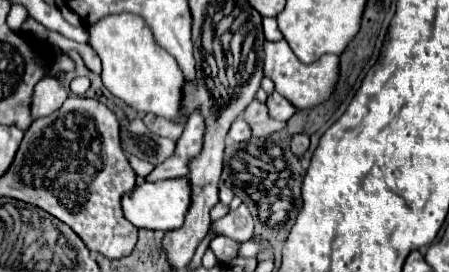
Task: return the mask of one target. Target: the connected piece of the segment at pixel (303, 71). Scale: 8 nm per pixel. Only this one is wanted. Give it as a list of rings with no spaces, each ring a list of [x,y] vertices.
[[[286,40],[264,42],[264,54],[264,76],[274,82],[274,90],[294,104],[294,108],[310,108],[330,96],[330,84],[334,84],[334,72],[338,72],[338,56],[326,54],[314,64],[306,66],[294,56]]]

